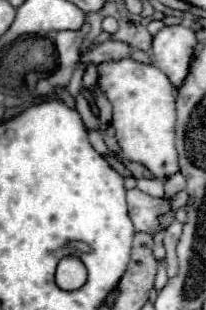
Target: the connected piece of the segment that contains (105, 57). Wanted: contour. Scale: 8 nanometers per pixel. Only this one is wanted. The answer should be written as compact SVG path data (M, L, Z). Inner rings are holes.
M107 40L105 44L97 46L95 50L89 48L83 56L85 62L95 62L95 64L111 62L111 60L123 60L123 58L131 58L131 60L137 60L137 62L143 62L143 64L153 64L153 60L147 52L135 50L127 42L117 42L117 40Z

